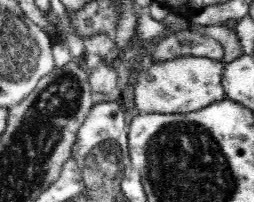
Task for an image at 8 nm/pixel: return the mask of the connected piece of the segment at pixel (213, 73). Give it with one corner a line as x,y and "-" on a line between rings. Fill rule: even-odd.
178,57
164,62
153,63
146,71
140,72
134,84
134,103
140,113
176,114
191,113
203,109
213,102
225,99
222,77
225,63
211,58

